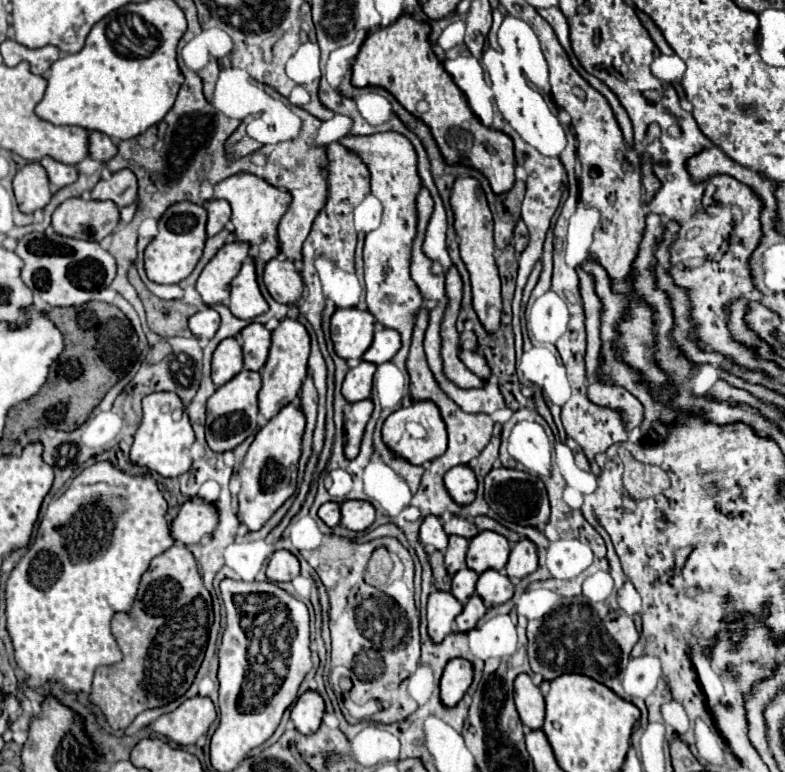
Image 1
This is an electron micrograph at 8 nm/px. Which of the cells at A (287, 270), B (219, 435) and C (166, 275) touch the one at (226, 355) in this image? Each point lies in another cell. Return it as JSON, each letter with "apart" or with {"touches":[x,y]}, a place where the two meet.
{"A":"apart","B":{"touches":[229,380]},"C":"apart"}

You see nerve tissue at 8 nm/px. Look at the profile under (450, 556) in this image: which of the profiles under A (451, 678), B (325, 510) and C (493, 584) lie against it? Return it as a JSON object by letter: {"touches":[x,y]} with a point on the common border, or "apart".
{"A":"apart","B":"apart","C":"apart"}

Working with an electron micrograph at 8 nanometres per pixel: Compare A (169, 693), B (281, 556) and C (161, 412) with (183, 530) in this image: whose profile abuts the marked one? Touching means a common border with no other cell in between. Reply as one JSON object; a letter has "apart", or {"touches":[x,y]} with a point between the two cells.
{"A":{"touches":[181,543]},"B":"apart","C":"apart"}

